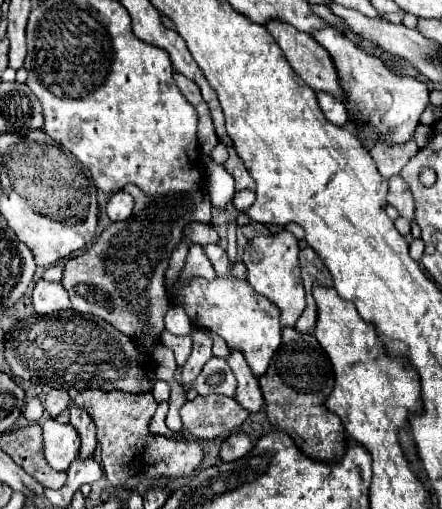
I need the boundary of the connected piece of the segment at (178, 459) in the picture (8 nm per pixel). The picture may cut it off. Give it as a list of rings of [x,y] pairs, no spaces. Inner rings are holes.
[[[86,389],[86,391],[78,393],[72,401],[76,405],[84,407],[90,413],[90,417],[94,419],[96,429],[98,429],[98,443],[100,443],[100,451],[102,451],[102,467],[104,467],[104,473],[106,473],[108,481],[114,487],[118,487],[118,489],[136,491],[138,487],[154,485],[160,479],[172,481],[172,479],[188,477],[188,475],[192,475],[200,467],[200,463],[204,459],[204,449],[202,449],[200,439],[190,439],[188,443],[178,443],[178,441],[166,439],[162,435],[150,433],[148,425],[150,425],[150,419],[152,419],[158,405],[151,392],[134,395],[134,393],[122,393],[122,391]]]

